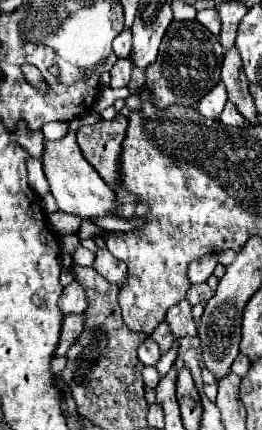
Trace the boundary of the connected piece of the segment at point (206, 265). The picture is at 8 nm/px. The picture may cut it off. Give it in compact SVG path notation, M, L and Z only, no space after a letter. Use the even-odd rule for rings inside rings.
M204 255L202 259L196 259L194 263L190 263L190 281L192 283L206 283L208 277L214 273L214 267L218 265L218 257L216 255Z

